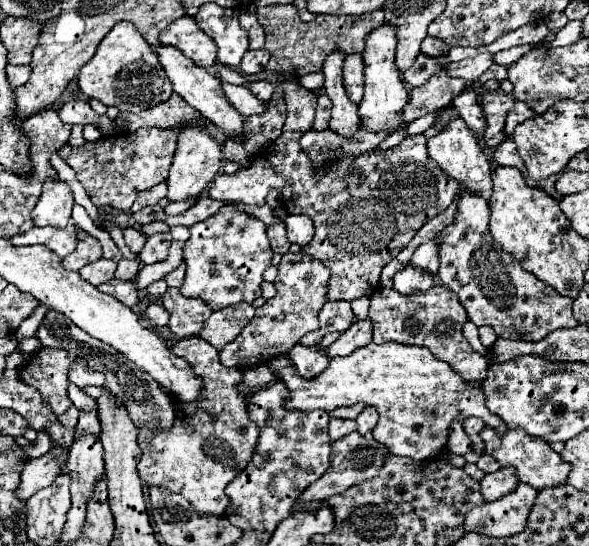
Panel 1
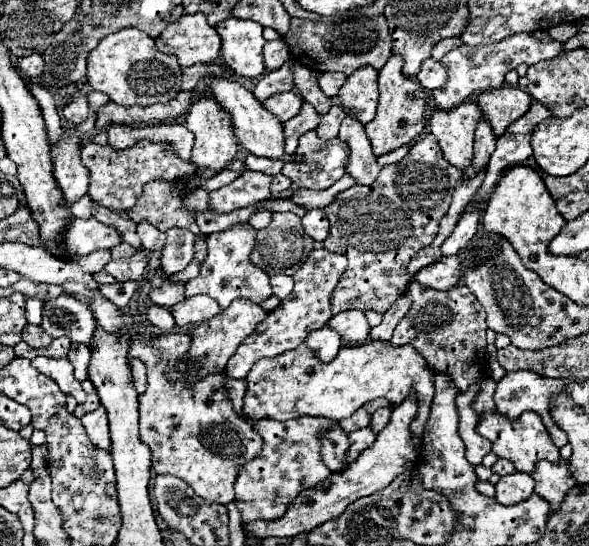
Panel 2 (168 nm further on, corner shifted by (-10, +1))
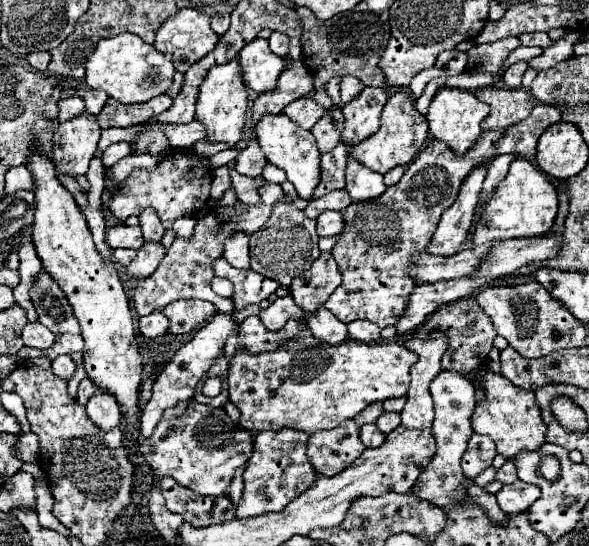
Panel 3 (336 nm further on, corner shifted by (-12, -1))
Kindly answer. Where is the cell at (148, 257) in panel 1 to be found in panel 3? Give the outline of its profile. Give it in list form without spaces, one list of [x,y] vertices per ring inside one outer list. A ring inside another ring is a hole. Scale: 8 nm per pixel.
[[[180,217],[180,219],[176,219],[176,223],[174,223],[172,229],[174,229],[176,237],[188,239],[188,237],[192,237],[194,225],[196,225],[196,217]]]

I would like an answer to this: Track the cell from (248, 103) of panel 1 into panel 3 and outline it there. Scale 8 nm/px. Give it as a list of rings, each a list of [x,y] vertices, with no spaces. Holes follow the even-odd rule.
[[[300,97],[300,99],[292,101],[292,105],[288,105],[288,107],[284,109],[284,113],[286,113],[298,127],[302,127],[302,129],[312,129],[312,125],[314,125],[320,117],[326,115],[326,111],[324,111],[320,105],[316,105],[316,103],[312,101],[312,97]]]

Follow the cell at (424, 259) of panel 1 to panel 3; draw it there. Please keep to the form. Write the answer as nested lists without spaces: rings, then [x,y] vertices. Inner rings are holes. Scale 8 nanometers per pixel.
[[[496,155],[494,161],[490,163],[488,167],[488,175],[486,175],[486,181],[482,185],[482,191],[480,191],[480,201],[478,201],[478,209],[488,201],[488,197],[492,195],[492,191],[496,189],[496,185],[506,177],[508,173],[508,165],[516,159],[516,155]]]

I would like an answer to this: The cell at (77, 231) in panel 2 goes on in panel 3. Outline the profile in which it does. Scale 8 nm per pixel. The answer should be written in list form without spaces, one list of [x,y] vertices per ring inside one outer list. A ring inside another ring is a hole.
[[[114,225],[106,231],[106,243],[116,249],[116,247],[128,247],[128,249],[140,249],[144,245],[142,231],[138,227],[128,227],[128,225]]]

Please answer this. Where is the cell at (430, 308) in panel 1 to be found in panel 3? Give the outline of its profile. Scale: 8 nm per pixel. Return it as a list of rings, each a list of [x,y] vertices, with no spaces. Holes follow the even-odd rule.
[[[464,297],[460,301],[438,307],[420,327],[416,327],[412,333],[408,333],[406,339],[408,341],[410,339],[428,339],[430,333],[434,333],[434,331],[444,333],[448,337],[448,349],[442,357],[442,367],[458,371],[462,375],[468,375],[470,371],[474,371],[474,367],[480,367],[486,361],[486,357],[492,349],[492,341],[496,337],[490,317],[482,311],[482,307],[476,303],[474,297],[468,297],[468,299]]]

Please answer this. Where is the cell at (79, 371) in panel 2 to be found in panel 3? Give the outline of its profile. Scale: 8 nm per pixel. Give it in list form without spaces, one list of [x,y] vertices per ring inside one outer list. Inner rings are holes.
[[[62,335],[54,341],[54,345],[46,351],[50,355],[50,359],[58,357],[58,355],[72,355],[72,353],[82,353],[84,351],[84,341],[80,335]]]

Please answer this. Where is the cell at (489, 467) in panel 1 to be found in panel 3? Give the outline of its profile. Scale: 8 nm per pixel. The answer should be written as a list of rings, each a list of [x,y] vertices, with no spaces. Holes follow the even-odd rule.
[[[506,461],[498,471],[496,471],[496,479],[502,483],[502,485],[510,485],[518,479],[516,475],[516,465],[512,461]]]

